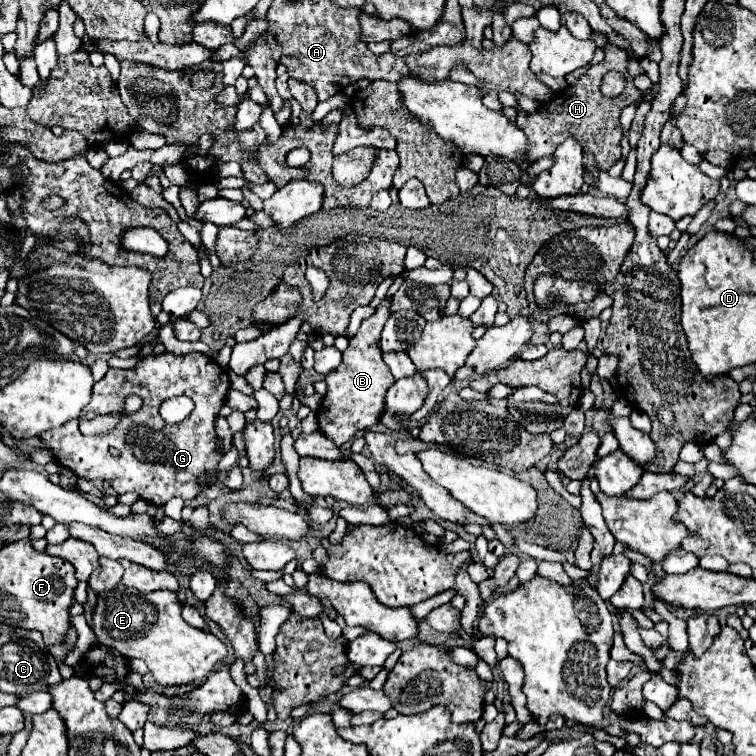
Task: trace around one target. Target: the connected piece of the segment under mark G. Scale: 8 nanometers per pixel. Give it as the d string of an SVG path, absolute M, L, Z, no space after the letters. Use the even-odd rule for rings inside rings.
M149 354L131 370L109 368L107 374L93 386L91 402L83 408L81 420L91 420L107 412L121 412L129 394L143 398L143 406L133 414L125 414L111 434L83 436L79 432L79 420L71 420L47 434L41 434L41 440L53 450L59 464L71 468L79 478L109 480L117 494L135 492L155 506L163 506L173 496L193 500L203 490L199 476L215 474L219 460L223 458L215 432L215 416L219 414L227 392L227 372L205 354ZM183 394L195 402L193 412L179 424L167 424L159 416L159 406L167 398Z

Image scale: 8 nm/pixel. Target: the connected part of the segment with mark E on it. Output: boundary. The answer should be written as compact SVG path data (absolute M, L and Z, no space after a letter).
M119 584L115 590L99 594L93 630L99 644L119 650L125 658L145 660L155 682L165 688L193 682L203 684L211 672L227 666L227 646L211 632L187 624L181 616L181 608L173 592L159 590L139 594Z

